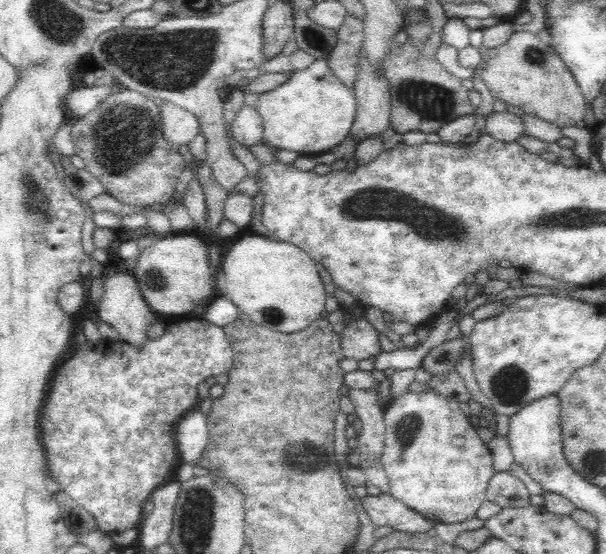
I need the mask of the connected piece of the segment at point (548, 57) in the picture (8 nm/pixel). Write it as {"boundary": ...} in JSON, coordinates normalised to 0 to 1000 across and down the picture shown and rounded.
{"boundary":[[[850,56],[827,83],[805,88],[800,105],[792,139],[814,177],[856,191],[863,202],[926,231],[962,217],[967,184],[955,150],[909,79],[886,72],[875,56]]]}

